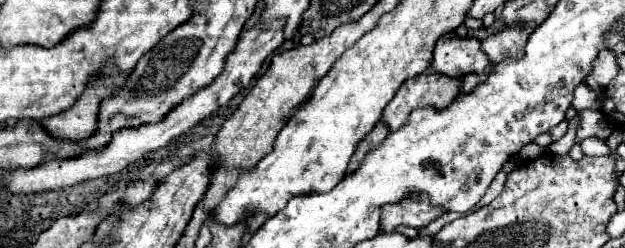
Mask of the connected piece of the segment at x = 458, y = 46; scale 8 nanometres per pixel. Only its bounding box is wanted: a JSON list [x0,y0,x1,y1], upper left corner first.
[430,34,490,78]

